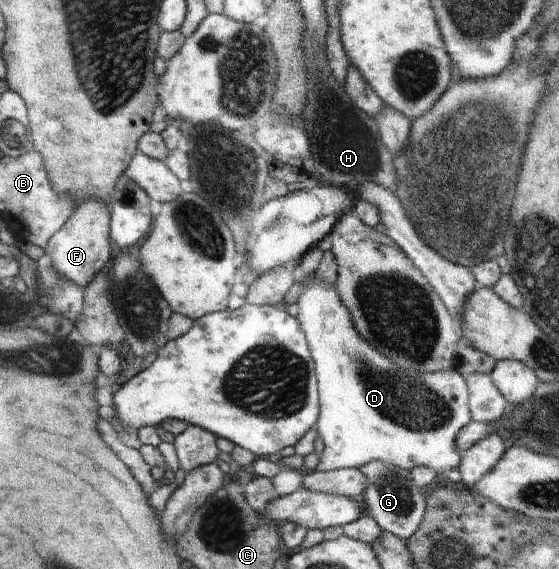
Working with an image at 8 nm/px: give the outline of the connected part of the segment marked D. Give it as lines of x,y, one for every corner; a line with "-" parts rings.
314,273
306,276
302,283
297,317
317,363
318,386
321,390
321,416
315,428
322,438
324,450
315,470
359,469
371,460
381,460
404,470
426,467
444,475
446,470
460,465
461,453
457,451
456,440
472,420
471,410
468,410
466,378
460,375
456,367
410,374
401,371
358,332
353,316
335,285
315,277

